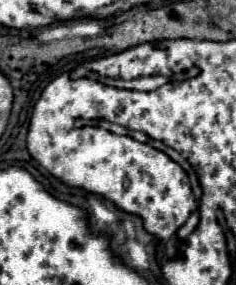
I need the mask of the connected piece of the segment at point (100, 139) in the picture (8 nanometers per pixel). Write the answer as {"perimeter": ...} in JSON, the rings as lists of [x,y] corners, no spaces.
{"perimeter":[[[46,87],[34,105],[28,131],[30,155],[54,177],[68,185],[104,195],[128,213],[140,215],[144,229],[162,241],[174,239],[176,231],[196,211],[196,199],[186,171],[166,153],[130,136],[119,136],[98,126],[50,131],[50,87]]]}

